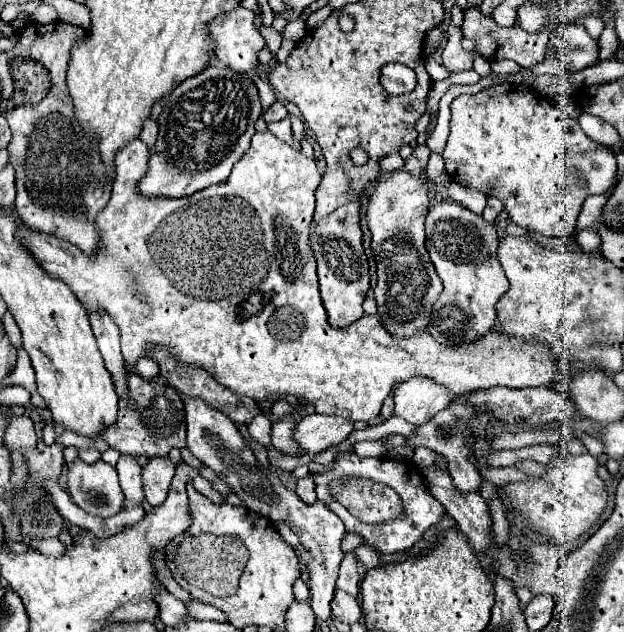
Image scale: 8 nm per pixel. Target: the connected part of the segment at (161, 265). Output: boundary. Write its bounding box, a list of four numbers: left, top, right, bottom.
[19,131,571,421]

